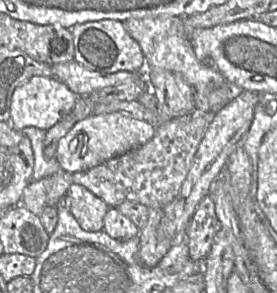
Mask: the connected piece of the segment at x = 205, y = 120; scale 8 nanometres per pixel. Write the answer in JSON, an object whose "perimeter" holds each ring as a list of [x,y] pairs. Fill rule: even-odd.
{"perimeter":[[[195,110],[155,124],[155,134],[147,143],[87,171],[73,173],[73,183],[84,186],[111,208],[125,201],[137,202],[148,208],[164,208],[179,192],[214,116],[211,111]]]}

